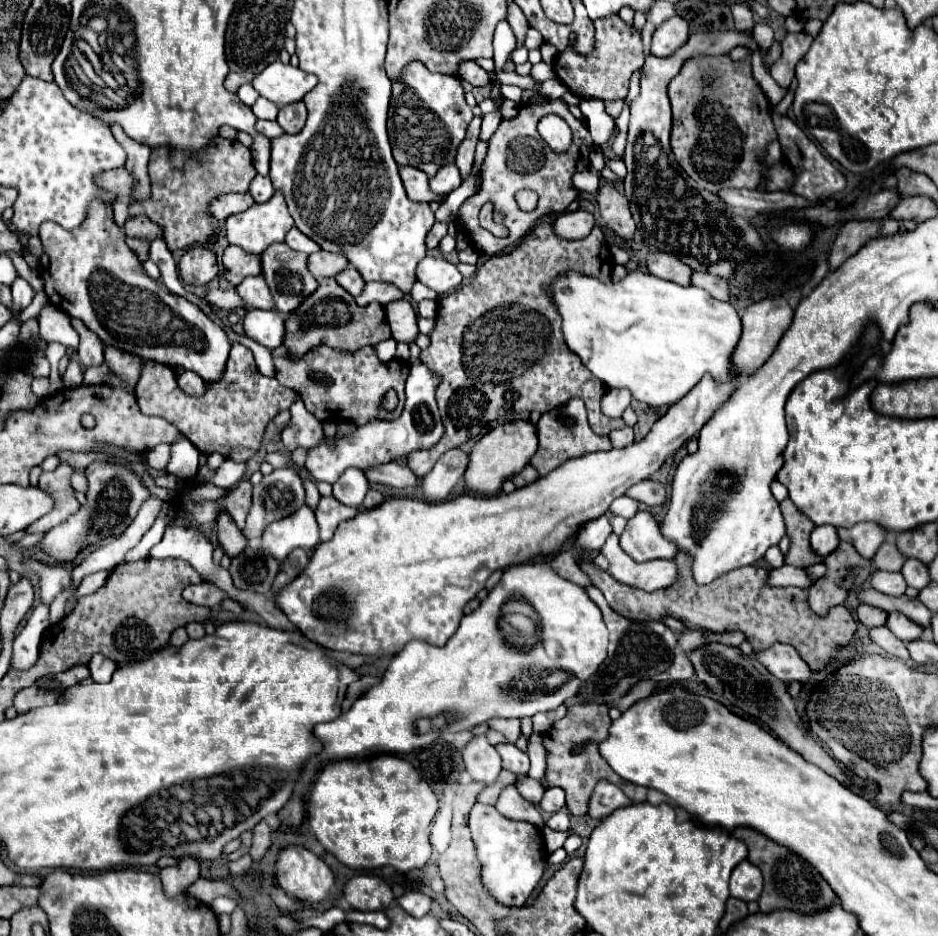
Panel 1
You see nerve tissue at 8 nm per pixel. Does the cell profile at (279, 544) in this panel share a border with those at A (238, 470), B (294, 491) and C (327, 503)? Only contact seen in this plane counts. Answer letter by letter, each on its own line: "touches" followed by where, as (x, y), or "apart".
A: apart
B: touches (278, 519)
C: touches (317, 526)

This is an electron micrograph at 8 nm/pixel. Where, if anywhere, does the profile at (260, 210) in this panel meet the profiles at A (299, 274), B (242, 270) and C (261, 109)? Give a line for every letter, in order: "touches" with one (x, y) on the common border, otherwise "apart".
A: touches (270, 245)
B: touches (244, 249)
C: apart

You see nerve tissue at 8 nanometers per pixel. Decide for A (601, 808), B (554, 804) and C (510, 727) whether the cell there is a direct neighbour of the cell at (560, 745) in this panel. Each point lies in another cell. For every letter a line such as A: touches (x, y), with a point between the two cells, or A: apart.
A: touches (610, 783)
B: touches (562, 789)
C: apart

